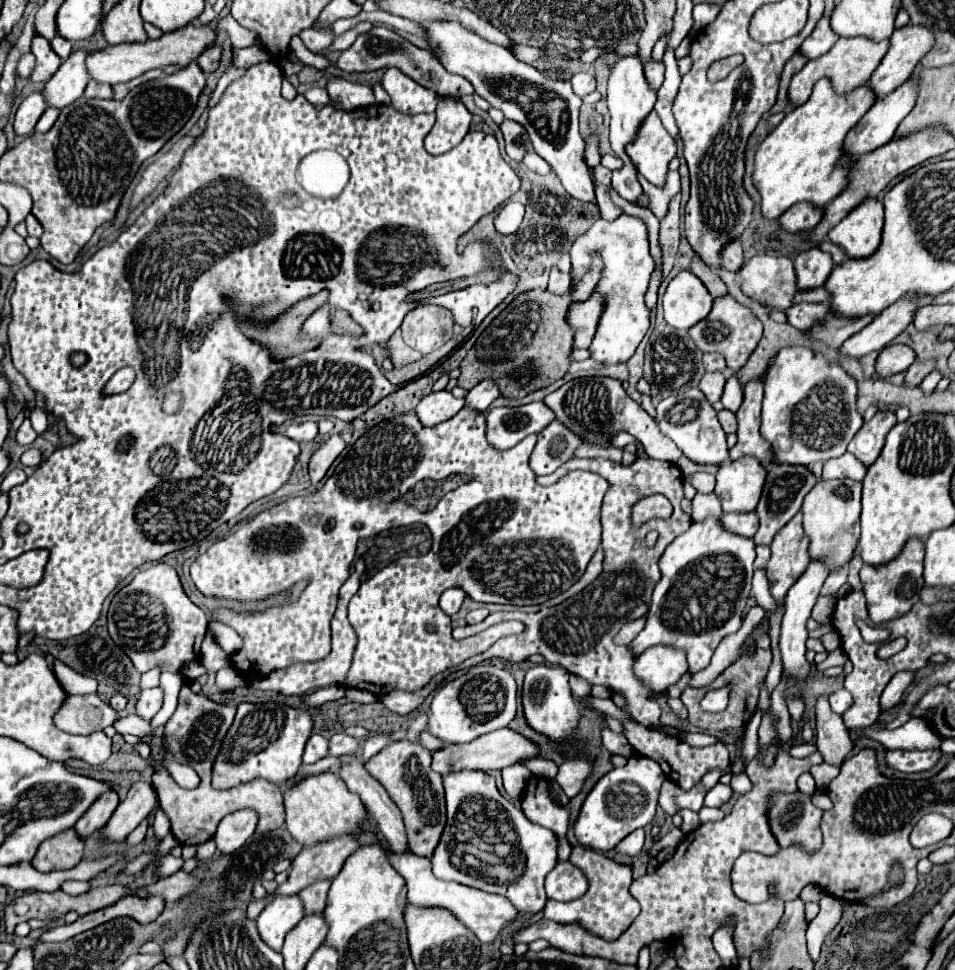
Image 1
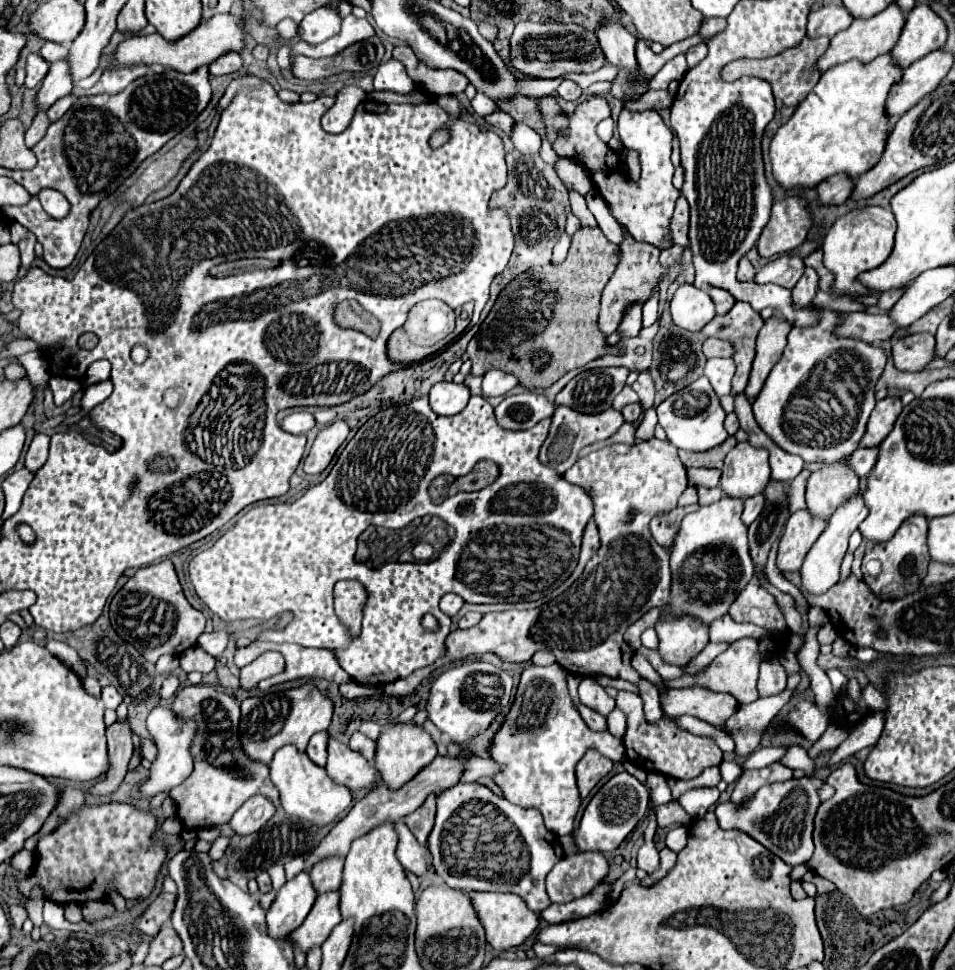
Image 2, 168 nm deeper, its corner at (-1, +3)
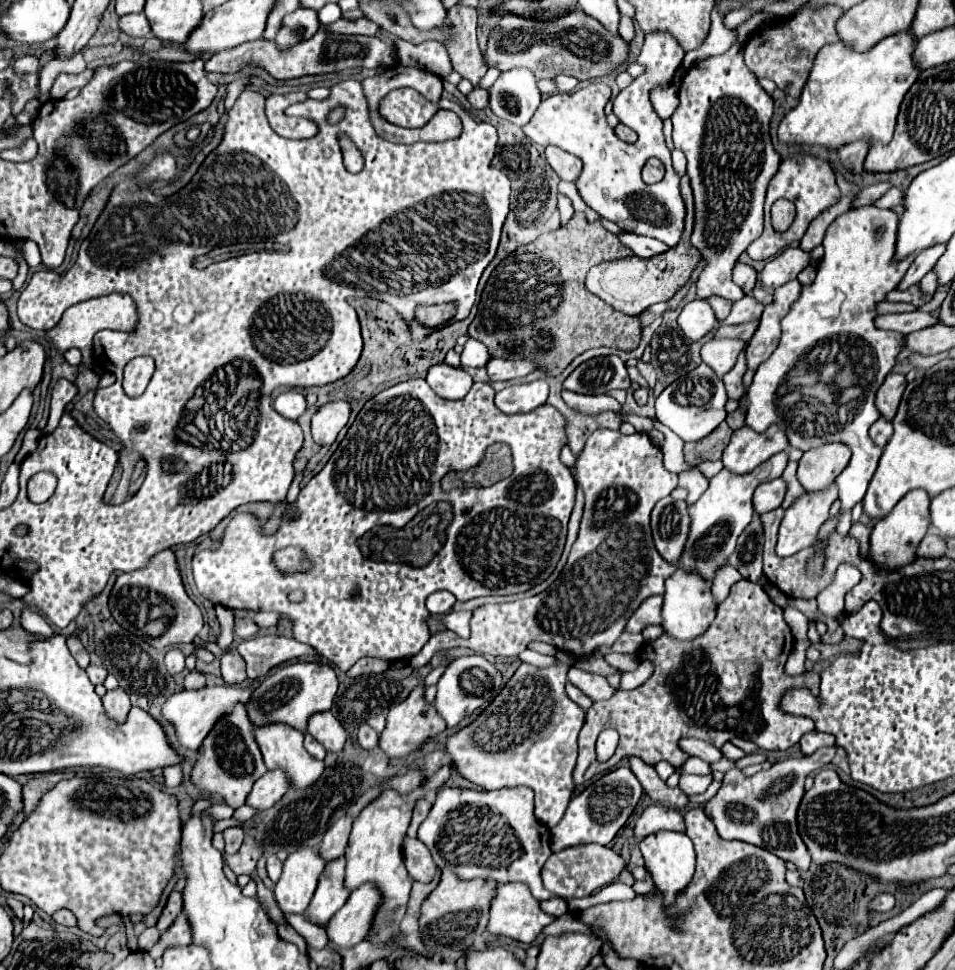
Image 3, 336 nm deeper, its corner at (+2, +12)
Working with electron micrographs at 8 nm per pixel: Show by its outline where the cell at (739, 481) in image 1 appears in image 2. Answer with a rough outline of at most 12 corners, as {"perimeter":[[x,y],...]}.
{"perimeter":[[740,442],[728,452],[720,478],[726,496],[764,492],[766,450]]}

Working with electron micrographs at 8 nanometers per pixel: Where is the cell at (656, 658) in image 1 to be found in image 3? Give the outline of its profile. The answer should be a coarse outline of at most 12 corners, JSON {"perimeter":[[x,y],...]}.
{"perimeter":[[693,571],[665,581],[663,629],[691,641],[713,623],[717,603]]}

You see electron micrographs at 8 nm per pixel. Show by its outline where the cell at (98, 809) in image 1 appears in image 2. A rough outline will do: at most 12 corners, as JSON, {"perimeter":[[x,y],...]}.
{"perimeter":[[128,722],[106,728],[106,778],[90,788],[92,796],[116,792],[134,754]]}

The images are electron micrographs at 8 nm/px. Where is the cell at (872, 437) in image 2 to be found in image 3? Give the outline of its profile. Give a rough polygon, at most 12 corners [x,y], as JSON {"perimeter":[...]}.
{"perimeter":[[889,373],[877,391],[877,409],[893,419],[905,391],[905,375]]}

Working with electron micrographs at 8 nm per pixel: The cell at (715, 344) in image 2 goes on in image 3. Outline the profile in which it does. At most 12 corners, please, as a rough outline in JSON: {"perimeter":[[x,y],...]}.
{"perimeter":[[759,321],[741,325],[721,325],[715,337],[749,341]]}

